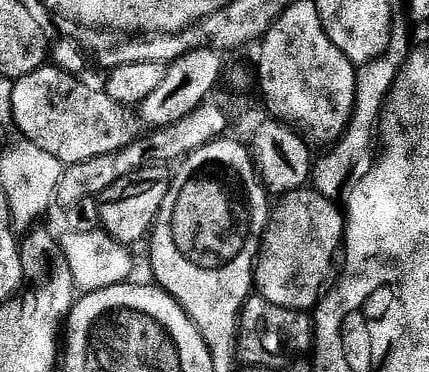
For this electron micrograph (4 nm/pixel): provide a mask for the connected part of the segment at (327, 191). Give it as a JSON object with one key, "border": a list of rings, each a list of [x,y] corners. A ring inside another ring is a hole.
{"border":[[[397,32],[393,36],[391,47],[379,60],[361,68],[356,75],[356,102],[351,108],[350,120],[343,130],[340,142],[325,155],[317,160],[314,165],[314,189],[327,199],[336,199],[336,196],[344,189],[348,176],[355,165],[360,165],[368,157],[372,149],[372,136],[378,133],[378,126],[386,106],[386,102],[392,89],[396,86],[396,79],[400,76],[405,66],[408,55],[408,37],[404,33]],[[316,181],[316,183],[315,183]]]}

